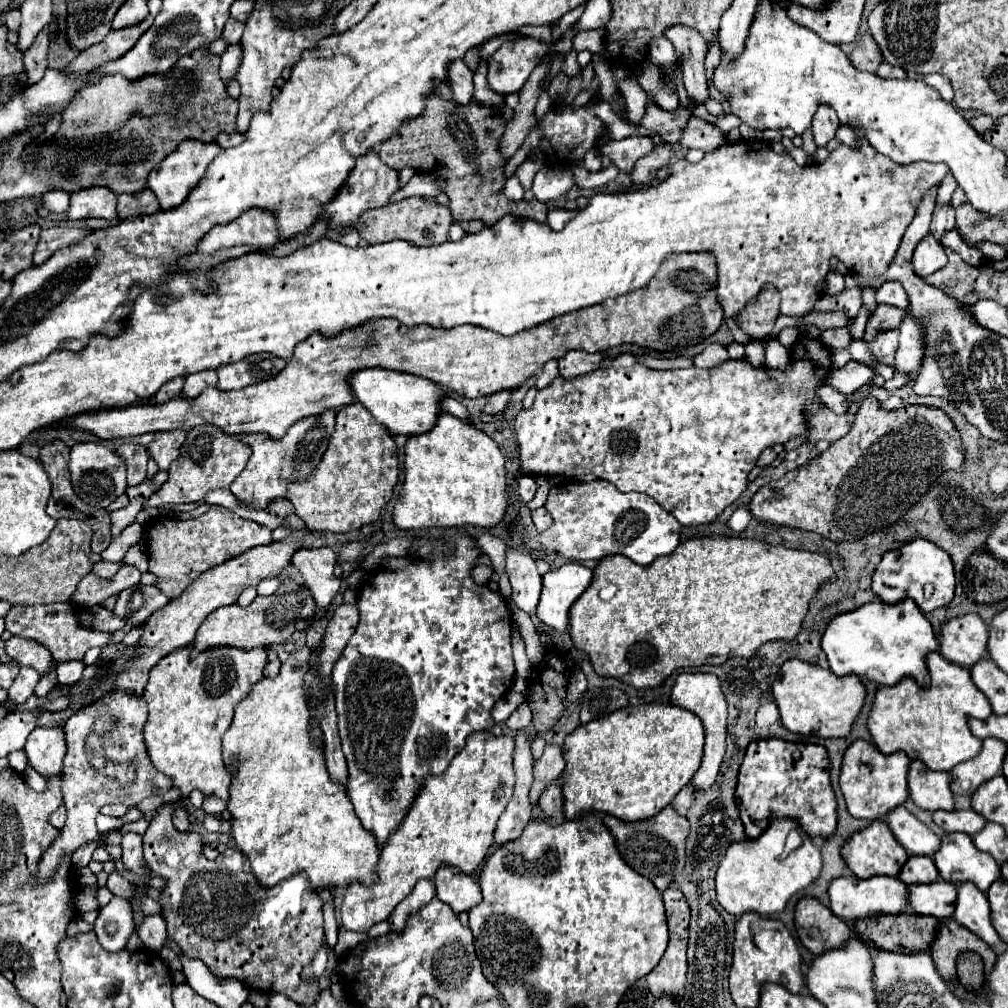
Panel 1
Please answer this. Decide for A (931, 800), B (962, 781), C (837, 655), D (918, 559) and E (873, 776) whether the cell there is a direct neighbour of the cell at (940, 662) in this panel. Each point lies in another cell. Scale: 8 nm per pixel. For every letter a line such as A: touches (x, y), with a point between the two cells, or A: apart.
A: touches (928, 767)
B: touches (968, 759)
C: touches (912, 677)
D: apart
E: touches (890, 753)

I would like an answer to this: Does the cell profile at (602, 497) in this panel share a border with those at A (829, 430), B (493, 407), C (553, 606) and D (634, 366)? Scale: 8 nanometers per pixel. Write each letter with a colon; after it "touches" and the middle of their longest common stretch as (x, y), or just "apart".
A: apart
B: apart
C: touches (574, 561)
D: touches (647, 495)

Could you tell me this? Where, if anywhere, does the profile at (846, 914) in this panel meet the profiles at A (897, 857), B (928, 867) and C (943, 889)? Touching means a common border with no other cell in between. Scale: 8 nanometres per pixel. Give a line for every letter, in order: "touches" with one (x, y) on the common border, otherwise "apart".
A: touches (871, 876)
B: touches (901, 881)
C: touches (907, 897)

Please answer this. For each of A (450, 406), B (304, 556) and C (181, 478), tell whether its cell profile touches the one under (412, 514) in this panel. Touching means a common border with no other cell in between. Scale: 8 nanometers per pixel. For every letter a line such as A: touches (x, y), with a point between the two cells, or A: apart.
A: touches (455, 417)
B: apart
C: apart

